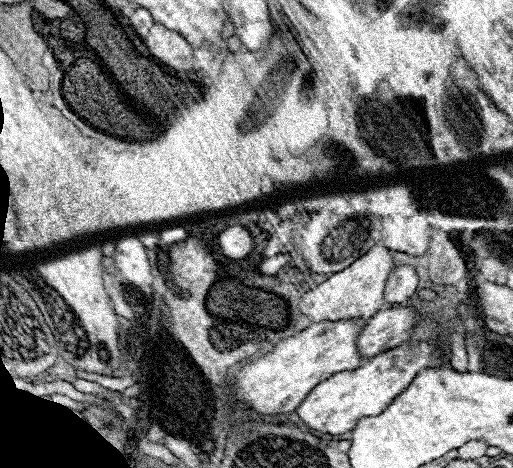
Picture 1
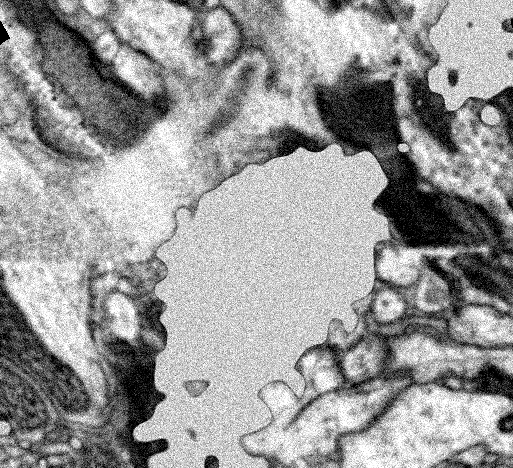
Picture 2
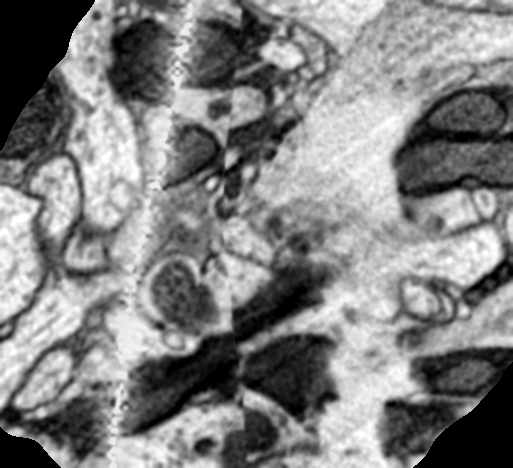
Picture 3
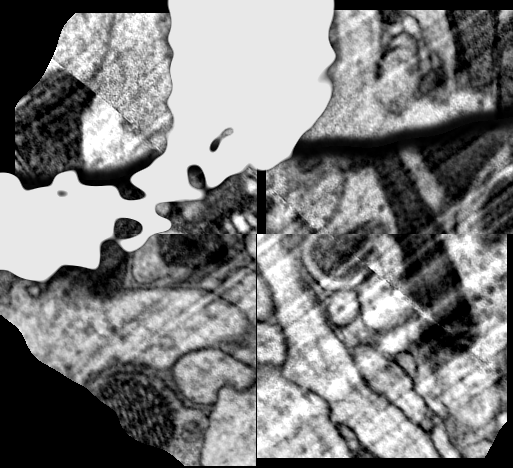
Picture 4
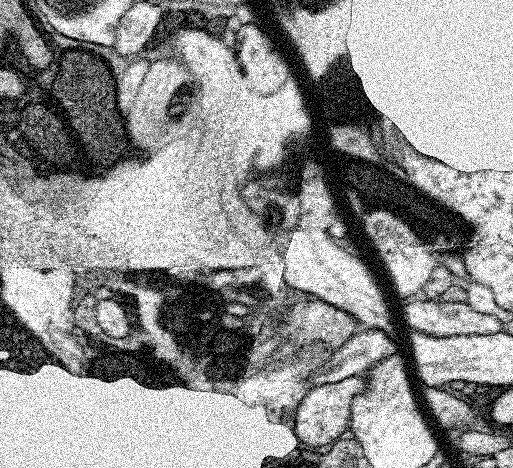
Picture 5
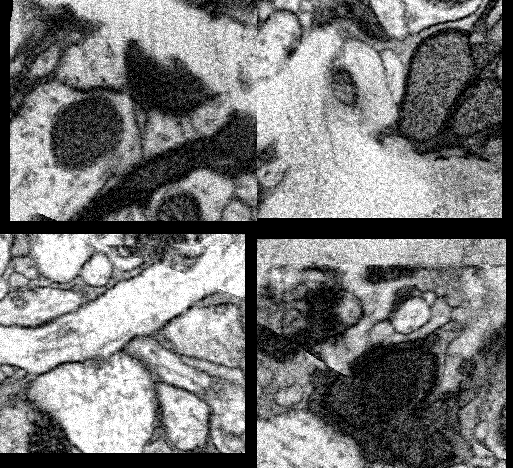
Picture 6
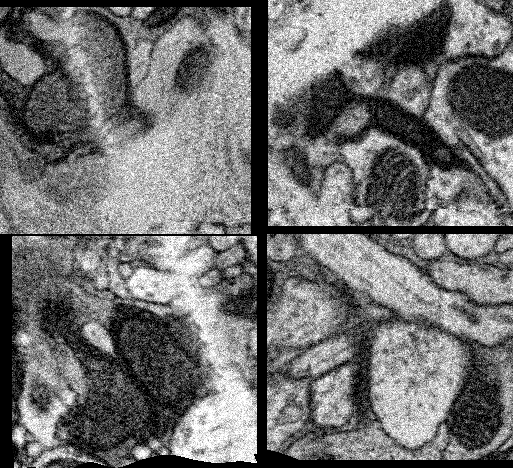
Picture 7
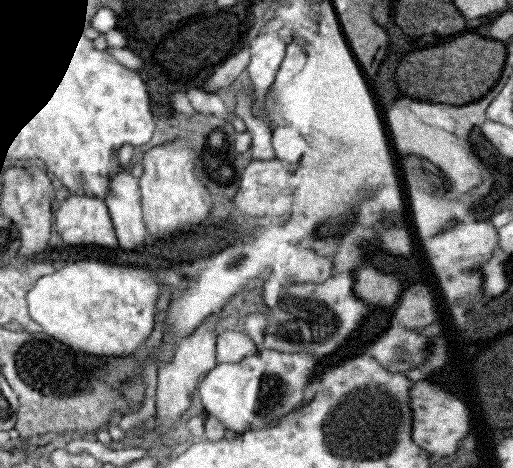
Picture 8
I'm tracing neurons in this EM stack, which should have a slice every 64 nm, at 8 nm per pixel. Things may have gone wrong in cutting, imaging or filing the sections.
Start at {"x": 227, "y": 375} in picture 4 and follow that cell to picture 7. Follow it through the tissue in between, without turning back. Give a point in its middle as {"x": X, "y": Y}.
{"x": 334, "y": 395}

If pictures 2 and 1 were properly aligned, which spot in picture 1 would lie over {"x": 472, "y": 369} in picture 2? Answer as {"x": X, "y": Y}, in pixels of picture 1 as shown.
{"x": 482, "y": 351}

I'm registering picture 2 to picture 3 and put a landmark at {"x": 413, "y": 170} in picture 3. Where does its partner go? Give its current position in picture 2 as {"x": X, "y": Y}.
{"x": 125, "y": 128}

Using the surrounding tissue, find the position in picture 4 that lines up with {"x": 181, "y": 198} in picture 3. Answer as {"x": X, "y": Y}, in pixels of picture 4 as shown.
{"x": 242, "y": 247}

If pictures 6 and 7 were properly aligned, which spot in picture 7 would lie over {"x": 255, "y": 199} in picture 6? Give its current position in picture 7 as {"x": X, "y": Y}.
{"x": 315, "y": 161}

